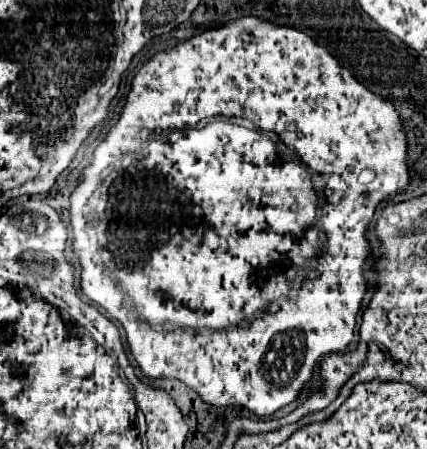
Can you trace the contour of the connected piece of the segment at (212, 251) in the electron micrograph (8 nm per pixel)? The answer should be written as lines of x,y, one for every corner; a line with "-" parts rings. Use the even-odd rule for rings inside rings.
246,16
246,18
238,18
238,20
234,20
234,22
230,22
230,24
226,24
226,26
222,26
222,28
216,28
216,30
206,30
206,32
202,32
202,34
198,34
198,36
194,36
194,38
190,38
190,40
186,40
186,42
184,42
184,44
178,44
178,48
174,48
174,50
170,50
170,52
160,52
160,54
156,54
156,56
154,56
154,58
152,58
152,60
150,60
150,62
146,62
146,64
144,64
144,66
142,66
142,68
140,68
140,70
138,70
138,74
136,74
136,76
134,76
134,82
132,82
132,90
130,90
130,94
128,94
128,100
126,100
126,106
124,106
124,112
122,112
122,116
120,116
120,120
118,120
118,124
114,124
114,125
113,125
113,127
112,127
112,128
110,128
110,130
109,130
109,131
108,131
108,133
107,133
107,134
106,134
106,136
105,136
105,138
104,138
104,139
103,139
103,141
102,141
102,142
101,142
101,143
100,143
100,144
99,144
99,146
98,146
98,147
97,147
97,148
96,148
96,154
94,154
94,156
96,156
96,158
94,158
94,162
92,162
92,166
88,166
88,168
86,168
86,170
84,170
84,171
83,171
83,176
82,176
82,178
81,178
81,180
80,180
80,183
79,183
79,185
78,185
78,186
77,186
77,187
76,187
76,189
75,189
75,191
74,191
74,194
72,194
72,196
70,196
70,212
72,212
72,218
70,218
70,222
72,222
72,230
74,230
74,244
72,244
72,246
74,246
74,252
76,252
76,254
78,254
78,258
79,258
79,259
80,259
80,263
81,263
81,264
82,264
82,266
81,266
81,267
82,267
82,273
81,273
81,281
80,281
80,287
81,287
81,290
82,290
82,292
84,292
84,294
86,294
86,296
88,296
88,298
90,298
90,300
92,300
92,302
96,302
96,304
98,304
98,306
100,306
100,308
104,308
104,310
106,310
106,312
108,312
108,314
110,314
110,316
112,316
112,318
114,318
114,320
118,320
118,322
120,322
120,324
122,324
122,326
124,326
124,330
126,330
126,336
128,336
128,344
130,344
130,350
132,350
132,354
134,354
134,358
136,358
136,362
138,362
138,366
140,366
140,368
142,368
142,372
144,372
144,374
146,374
146,376
148,376
148,378
160,378
160,376
166,376
166,378
178,378
178,380
182,380
182,382
184,382
184,384
188,384
188,386
190,386
190,388
192,388
192,390
196,390
196,392
198,392
198,396
200,396
200,398
202,398
202,400
204,400
204,402
208,402
208,404
214,404
214,406
228,406
228,404
232,404
232,406
242,406
242,408
248,408
248,410
250,410
250,412
254,412
254,414
256,414
256,416
270,416
270,414
274,414
274,412
276,412
276,410
278,410
278,408
282,408
282,406
286,406
286,404
290,404
290,402
294,402
294,400
296,400
296,398
298,398
298,394
300,394
300,390
302,390
302,388
304,388
304,386
306,386
306,384
308,384
308,382
310,382
310,378
312,378
312,370
314,370
314,366
316,366
316,362
318,362
318,360
320,360
320,358
322,358
322,356
326,356
326,354
332,354
332,352
342,352
342,350
344,350
344,348
346,348
346,346
348,346
348,344
350,344
350,340
352,340
352,336
354,336
354,326
356,326
356,314
358,314
358,310
360,310
360,302
362,302
362,298
364,298
364,294
366,294
366,284
364,284
364,262
366,262
366,258
368,258
368,254
370,254
370,246
368,246
368,242
366,242
366,236
364,236
364,232
366,232
366,228
368,228
368,224
370,224
370,220
372,220
372,216
374,216
374,212
376,212
376,206
378,206
378,204
380,204
380,202
384,202
384,200
386,200
386,198
388,198
388,196
392,196
392,194
394,194
394,192
396,192
396,190
402,190
402,188
408,188
408,186
410,186
410,174
408,174
408,166
406,166
406,148
408,148
408,146
406,146
406,136
404,136
404,132
402,132
402,124
400,124
400,114
398,114
398,110
396,110
396,108
394,108
394,106
392,106
392,104
390,104
390,102
388,102
388,100
386,100
386,102
384,102
384,98
382,98
382,96
376,96
376,94
372,94
372,92
368,92
368,90
366,90
366,88
364,88
364,86
362,86
362,84
358,84
358,82
356,82
356,78
354,78
354,76
352,76
352,72
348,72
348,70
346,70
346,68
342,68
342,66
340,66
340,64
338,64
338,60
334,60
334,56
330,56
330,52
328,52
328,50
326,50
326,48
320,48
320,46
316,46
316,42
314,42
314,40
312,40
312,38
308,38
308,36
306,36
306,34
302,34
302,32
298,32
298,30
292,30
292,28
280,28
280,26
274,26
274,24
268,24
268,22
264,22
264,20
258,20
258,18
254,18
254,16
-
221,114
222,114
222,117
221,117
221,119
222,119
222,120
225,120
225,121
228,121
228,122
230,122
230,123
232,123
232,124
228,124
228,122
212,122
212,124
209,124
209,123
210,123
210,122
211,122
211,121
212,121
212,120
214,120
214,118
215,118
215,117
217,117
217,116
221,116
-
237,119
239,119
239,121
241,121
241,119
242,119
242,120
243,120
243,119
244,119
244,120
250,120
250,122
252,122
252,124
254,124
254,128
256,128
256,130
248,130
248,128
244,128
244,126
234,126
234,124
236,124
236,125
237,125
-
288,124
294,124
294,128
292,128
292,130
288,130
-
258,130
264,130
264,132
272,132
272,134
276,134
276,136
278,136
278,138
280,138
280,140
282,140
282,144
284,144
284,146
288,146
288,148
290,148
290,150
292,150
292,152
296,152
296,156
298,156
298,158
300,158
300,162
304,162
304,164
300,164
300,162
298,162
298,158
292,158
292,154
282,154
282,152
280,152
280,144
278,144
278,142
276,142
276,140
272,140
272,138
270,138
270,136
266,136
266,134
264,134
264,132
258,132
-
306,166
312,166
312,170
316,170
316,172
318,172
318,174
328,174
328,182
326,182
326,190
324,190
324,198
322,198
322,204
320,204
320,210
322,210
322,218
320,218
320,228
322,228
322,230
324,230
324,234
326,234
326,240
324,240
324,250
322,250
322,252
320,252
320,256
318,256
318,262
316,262
316,264
318,264
318,268
316,268
316,270
314,270
314,272
312,272
312,274
308,274
308,270
306,270
306,268
304,268
304,264
306,264
306,262
310,262
310,260
312,260
312,258
314,258
314,256
316,256
316,254
318,254
318,248
320,248
320,246
322,246
322,244
320,244
320,240
318,240
318,232
316,232
316,228
314,228
314,216
316,216
316,208
318,208
318,194
316,194
316,192
314,192
314,190
312,190
312,184
310,184
310,170
308,170
308,168
306,168
-
146,186
168,186
168,190
176,190
176,196
174,196
174,210
172,210
172,212
166,212
166,210
162,210
162,206
160,206
160,212
154,212
154,200
156,200
156,202
158,202
158,198
160,198
160,200
162,200
162,198
168,198
168,196
154,196
154,194
150,194
150,188
146,188
-
291,300
294,300
294,308
292,308
292,314
288,314
288,316
286,316
286,314
284,314
284,316
282,316
282,318
286,318
286,320
268,320
268,316
270,316
270,314
268,314
268,313
269,313
269,312
275,312
275,311
272,311
272,310
274,310
274,309
279,309
279,307
283,307
283,308
284,308
284,309
283,309
283,311
285,311
285,310
287,310
287,309
286,309
286,308
288,308
288,304
290,304
290,303
289,303
289,302
290,302
290,301
291,301
-
250,321
252,321
252,326
240,326
240,328
238,328
238,332
224,332
224,330
222,330
222,328
226,328
226,326
230,326
230,324
232,324
232,326
236,326
236,324
242,324
242,322
250,322

